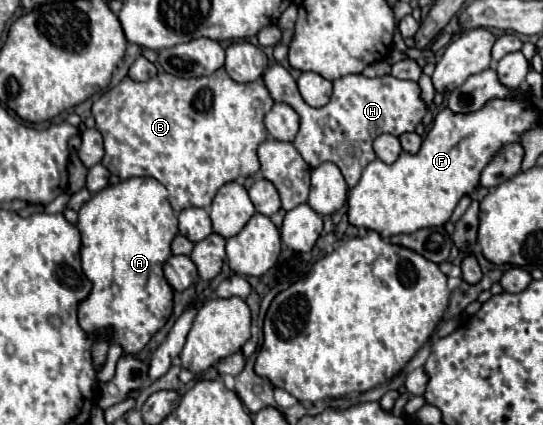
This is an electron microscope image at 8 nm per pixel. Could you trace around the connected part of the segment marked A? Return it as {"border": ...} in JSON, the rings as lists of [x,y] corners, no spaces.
{"border":[[[129,178],[129,180],[123,180],[115,186],[107,186],[103,188],[101,192],[93,194],[91,200],[87,204],[83,204],[83,208],[79,210],[79,220],[77,220],[77,228],[81,232],[81,262],[83,262],[83,272],[85,276],[93,282],[93,290],[89,294],[89,298],[85,302],[81,302],[79,306],[79,324],[85,332],[99,332],[99,340],[103,338],[101,332],[105,326],[113,326],[113,336],[111,336],[111,342],[119,342],[123,346],[125,352],[131,352],[131,354],[139,354],[147,342],[153,338],[155,332],[159,332],[163,328],[163,324],[167,322],[169,314],[171,314],[171,308],[173,308],[173,288],[167,284],[165,276],[163,276],[163,264],[167,262],[167,258],[171,256],[171,242],[173,238],[179,234],[177,230],[177,216],[169,204],[169,194],[167,194],[167,188],[163,184],[159,184],[155,178]]]}

